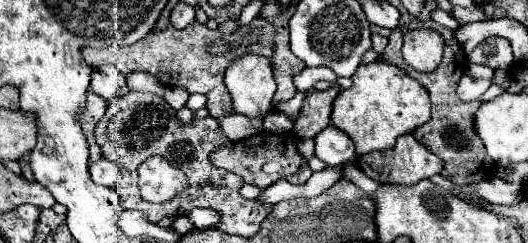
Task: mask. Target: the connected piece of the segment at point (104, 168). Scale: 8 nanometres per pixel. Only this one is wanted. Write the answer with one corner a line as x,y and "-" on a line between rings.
100,158
98,162
90,164
90,176
92,176
94,184
116,188
118,182
120,182
120,178
122,178
122,168
116,166
116,164
112,164
106,158

